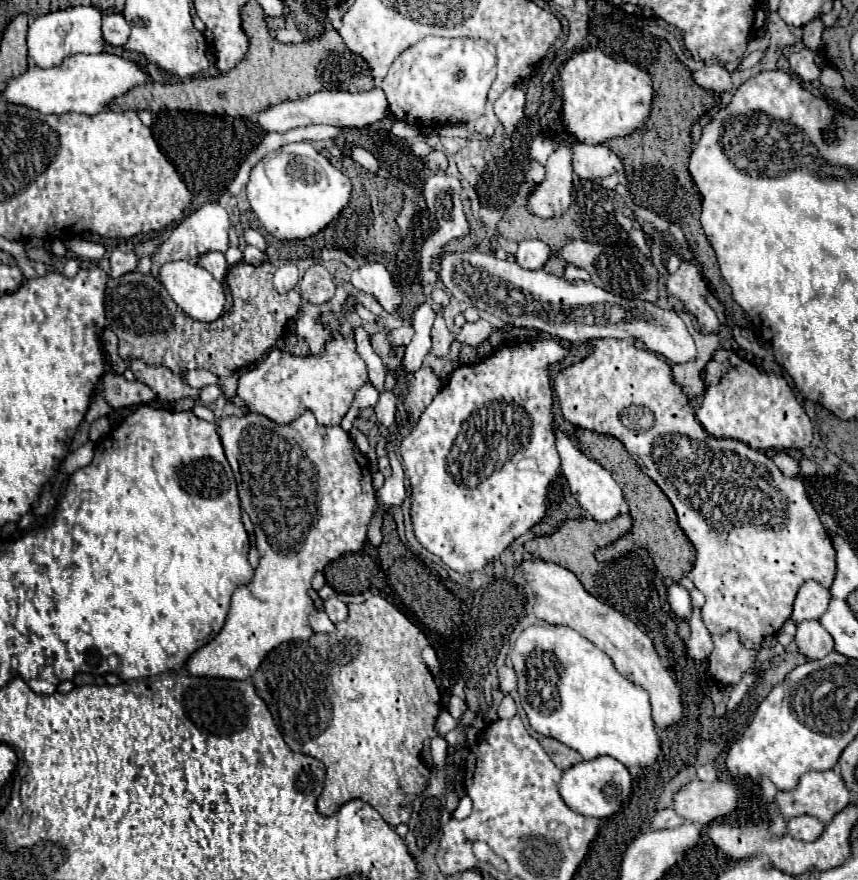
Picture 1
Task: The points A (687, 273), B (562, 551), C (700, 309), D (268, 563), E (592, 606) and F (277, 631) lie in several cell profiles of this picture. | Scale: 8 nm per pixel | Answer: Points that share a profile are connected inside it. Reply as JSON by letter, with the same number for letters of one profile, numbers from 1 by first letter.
{"A":1,"B":2,"C":1,"D":3,"E":4,"F":3}

